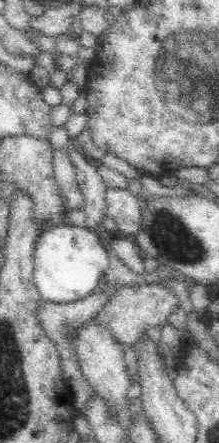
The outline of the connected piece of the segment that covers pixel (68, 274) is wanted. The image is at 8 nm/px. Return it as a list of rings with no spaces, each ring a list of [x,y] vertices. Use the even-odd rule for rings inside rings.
[[[67,222],[60,226],[42,231],[37,238],[33,261],[33,282],[44,302],[66,304],[80,301],[92,295],[92,292],[102,283],[108,271],[109,247],[107,237],[98,236],[85,228],[73,227]]]

